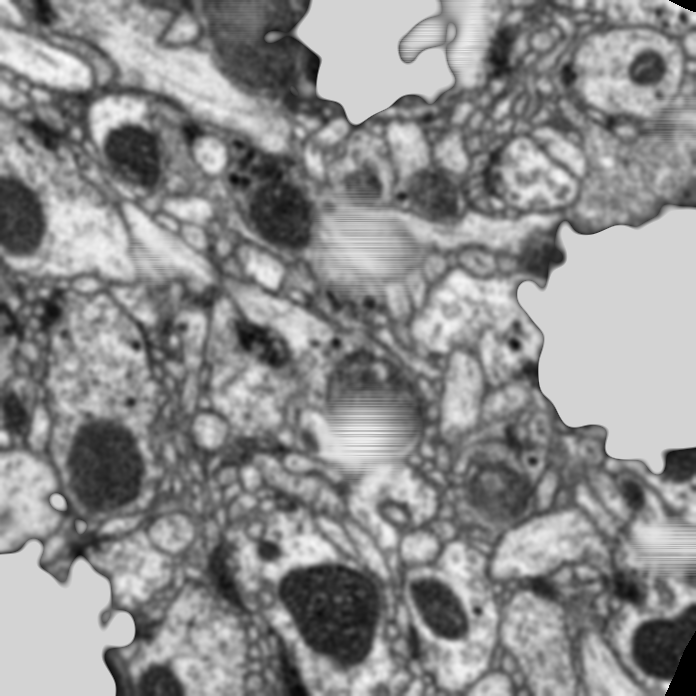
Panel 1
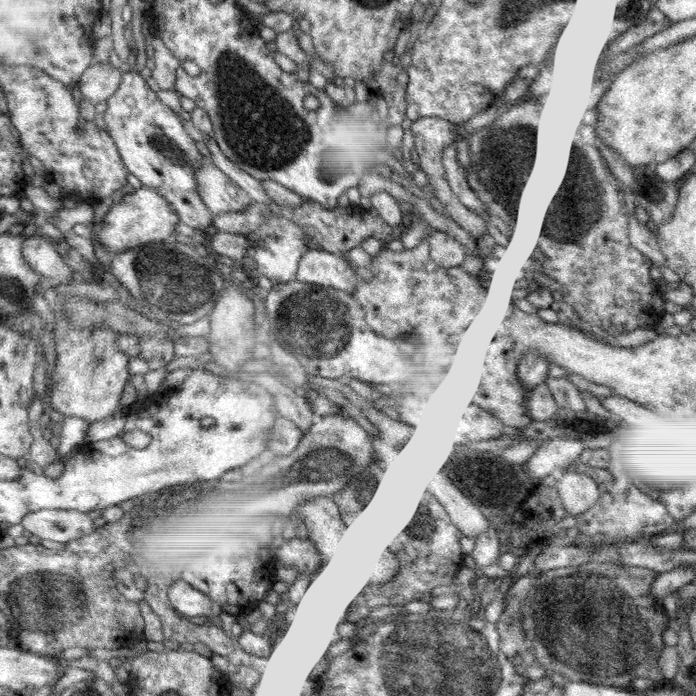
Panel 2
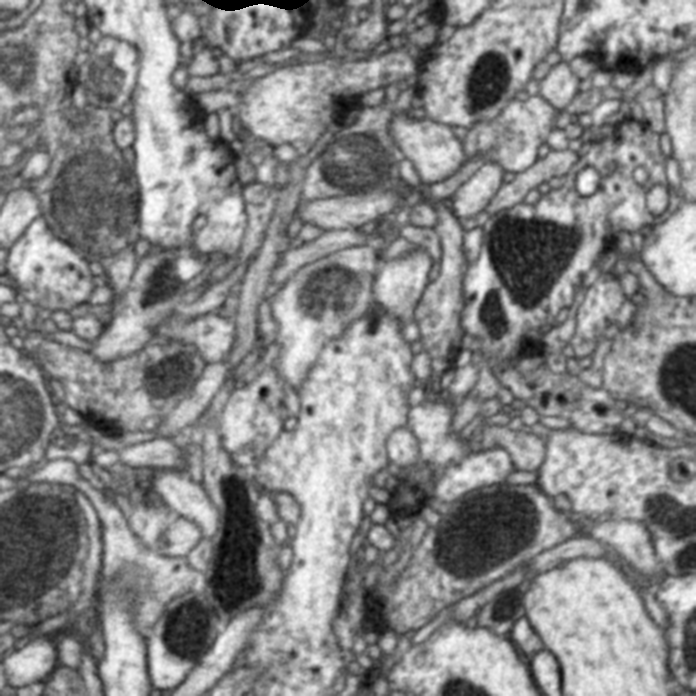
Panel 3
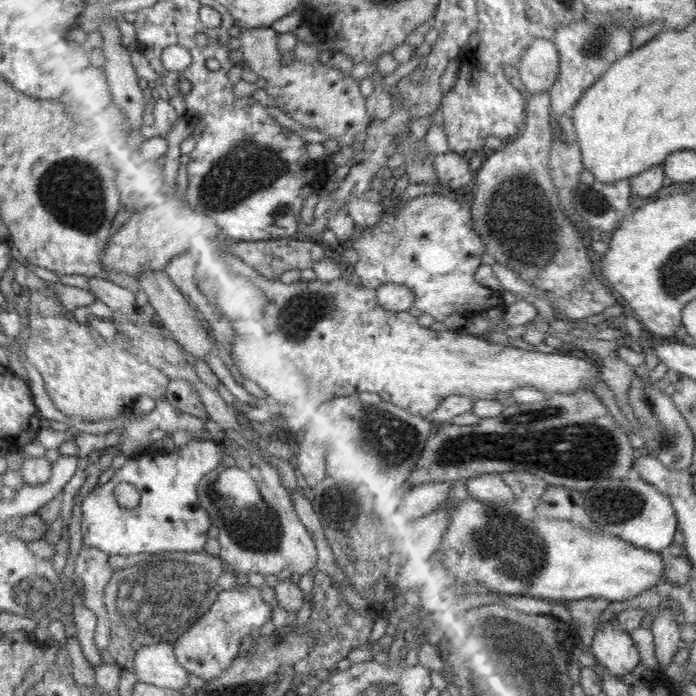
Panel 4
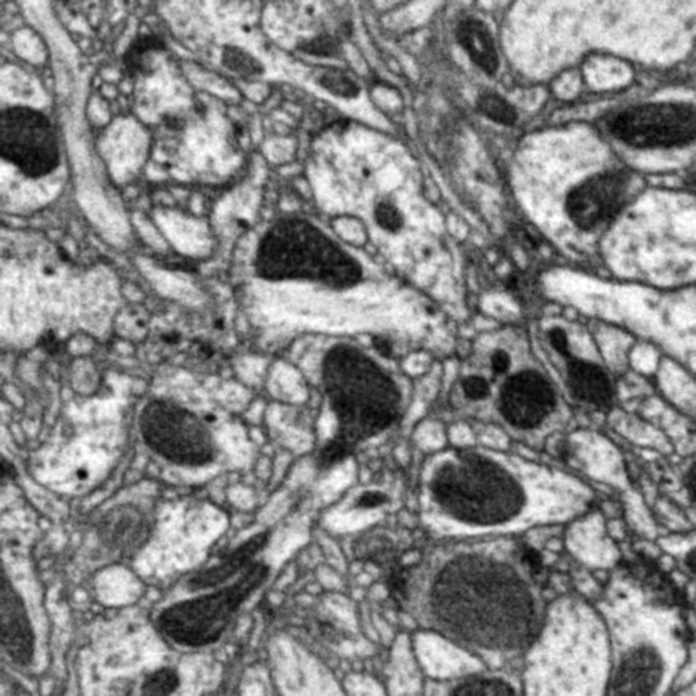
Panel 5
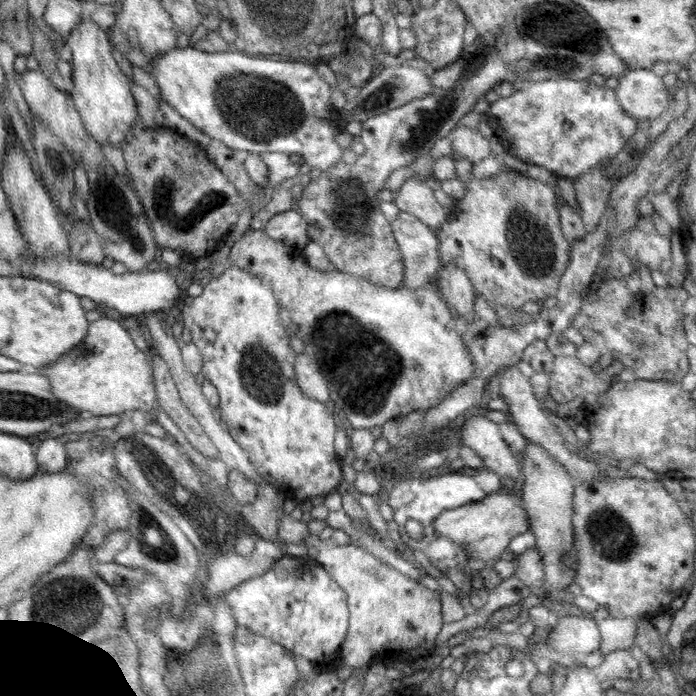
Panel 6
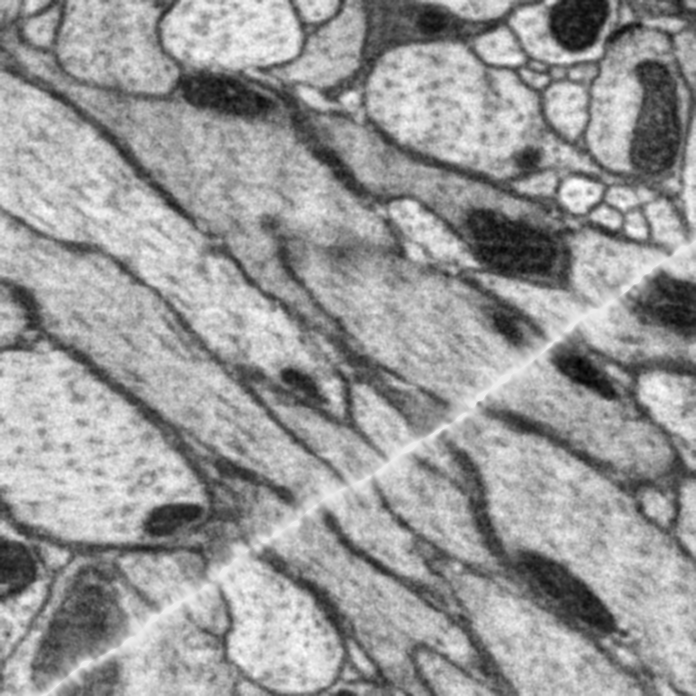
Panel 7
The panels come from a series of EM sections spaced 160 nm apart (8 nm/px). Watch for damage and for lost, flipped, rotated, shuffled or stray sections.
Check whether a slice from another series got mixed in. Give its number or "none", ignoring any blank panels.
7

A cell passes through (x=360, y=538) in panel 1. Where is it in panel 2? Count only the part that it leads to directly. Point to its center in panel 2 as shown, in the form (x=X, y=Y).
(x=253, y=187)

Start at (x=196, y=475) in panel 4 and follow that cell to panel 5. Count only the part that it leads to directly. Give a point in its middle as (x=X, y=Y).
(x=78, y=466)

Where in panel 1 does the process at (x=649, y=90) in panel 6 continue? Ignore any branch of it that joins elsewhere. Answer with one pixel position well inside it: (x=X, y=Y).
(x=569, y=153)

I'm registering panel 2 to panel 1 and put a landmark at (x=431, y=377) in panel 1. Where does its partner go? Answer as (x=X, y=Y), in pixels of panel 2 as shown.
(x=267, y=361)

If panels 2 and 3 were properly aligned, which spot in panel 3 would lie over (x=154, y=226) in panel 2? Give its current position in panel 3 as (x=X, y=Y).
(x=409, y=140)

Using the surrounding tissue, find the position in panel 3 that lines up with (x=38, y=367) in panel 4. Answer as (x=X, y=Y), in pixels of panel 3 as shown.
(x=312, y=70)

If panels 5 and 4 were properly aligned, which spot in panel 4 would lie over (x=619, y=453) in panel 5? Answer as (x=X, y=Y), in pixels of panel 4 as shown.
(x=682, y=512)

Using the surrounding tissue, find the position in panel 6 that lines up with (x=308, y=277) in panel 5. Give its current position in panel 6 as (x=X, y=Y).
(x=371, y=344)

